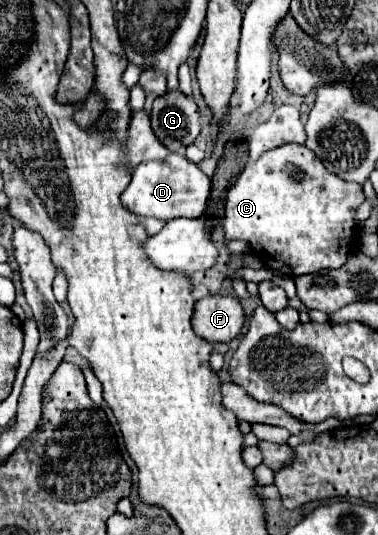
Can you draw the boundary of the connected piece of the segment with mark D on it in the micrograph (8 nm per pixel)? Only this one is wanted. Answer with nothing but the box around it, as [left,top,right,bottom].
[122,154,210,220]

